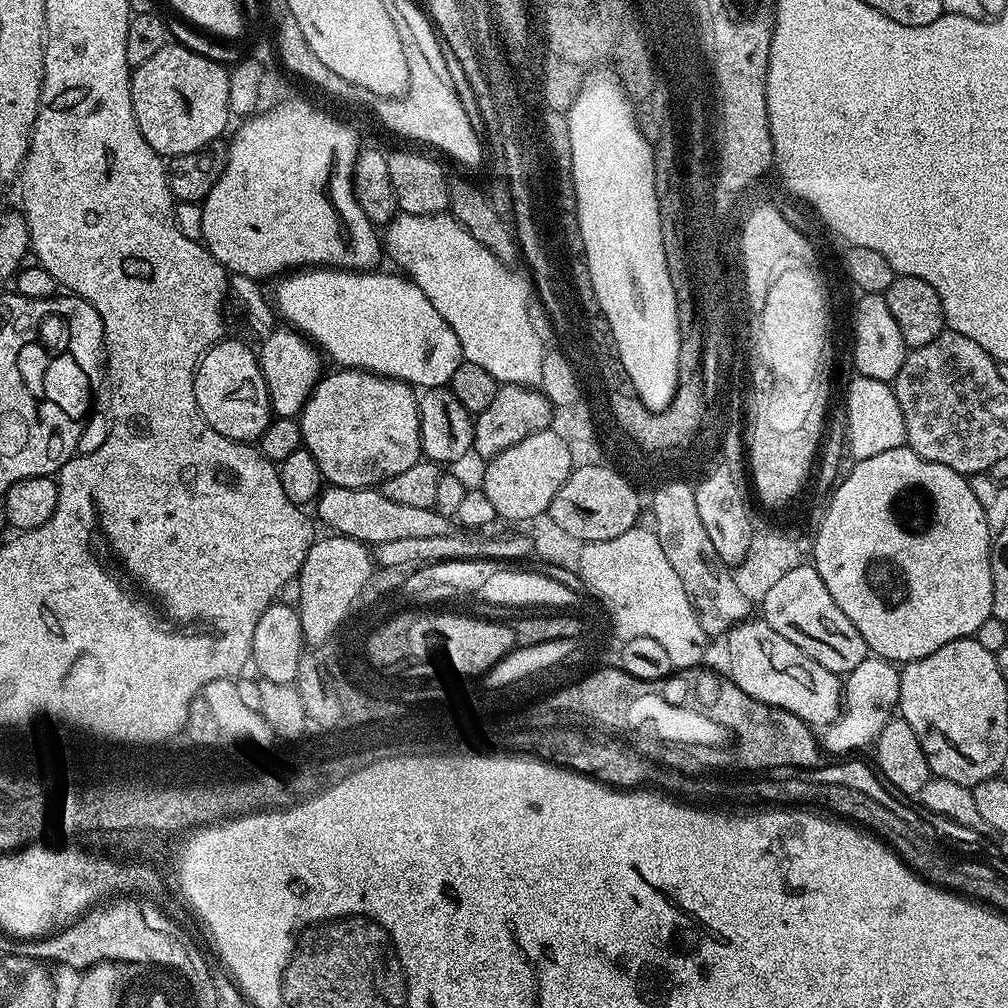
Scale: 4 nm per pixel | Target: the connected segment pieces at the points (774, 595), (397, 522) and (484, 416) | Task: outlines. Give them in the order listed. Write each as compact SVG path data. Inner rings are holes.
M811 563L794 566L769 591L762 603L762 618L782 638L794 642L798 650L802 650L818 666L826 666L826 670L837 674L847 674L858 666L858 662L867 660L870 653L862 634L842 614L838 602L830 598L830 590L826 590L826 582L818 574L818 570Z
M328 486L321 491L314 509L322 523L333 533L349 536L369 546L382 542L395 542L401 538L434 538L453 531L454 524L435 508L421 510L415 506L402 506L393 502L379 488L337 488Z
M500 384L494 394L494 402L486 406L474 420L472 447L475 455L491 458L502 454L502 450L510 450L510 446L518 446L522 438L530 438L530 434L551 429L554 409L544 393L532 386L522 384Z

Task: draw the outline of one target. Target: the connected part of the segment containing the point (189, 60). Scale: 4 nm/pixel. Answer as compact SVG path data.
M176 42L162 46L158 54L134 69L131 73L134 118L142 138L150 142L160 157L190 154L221 139L230 121L228 74L229 69L218 61Z

